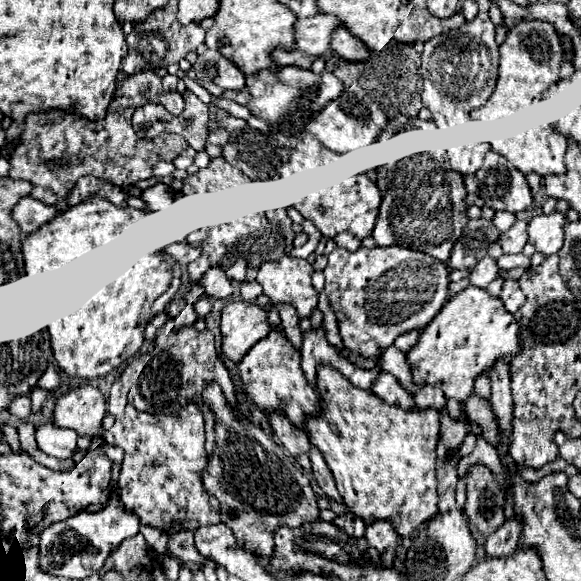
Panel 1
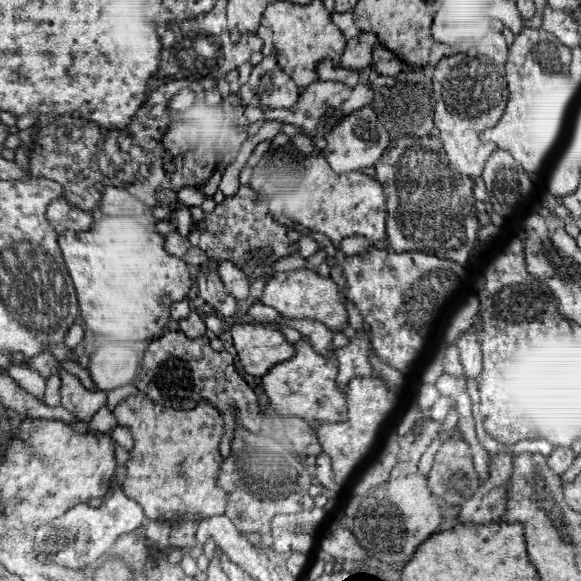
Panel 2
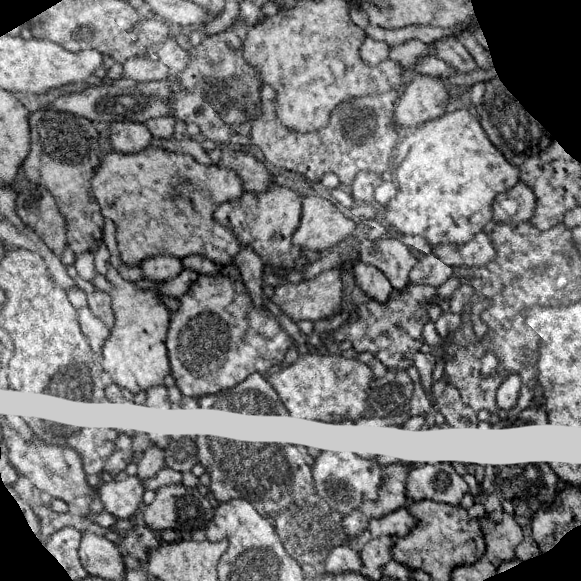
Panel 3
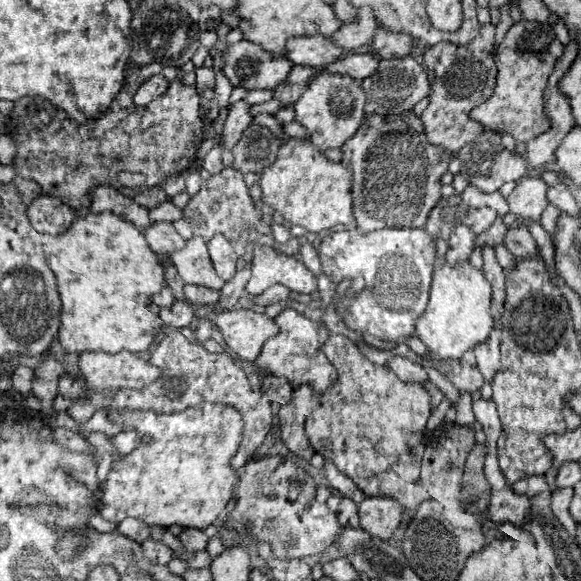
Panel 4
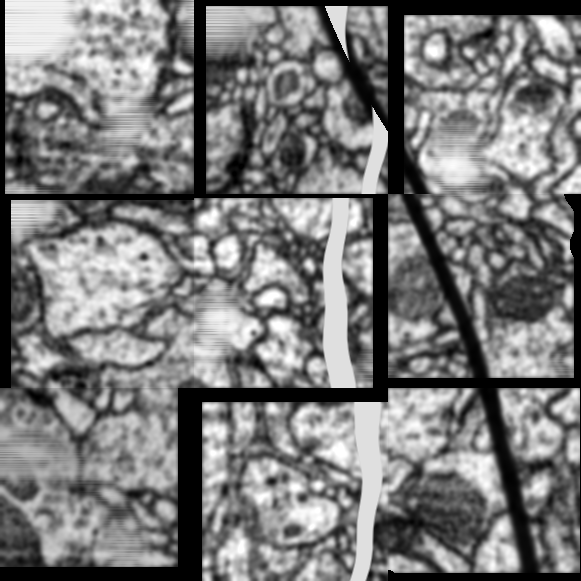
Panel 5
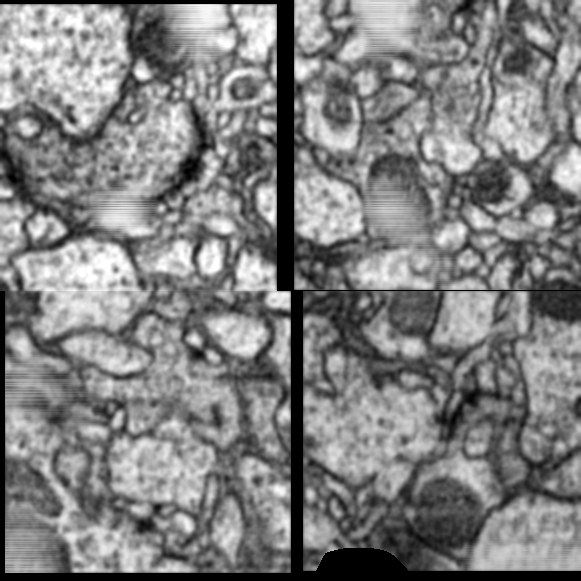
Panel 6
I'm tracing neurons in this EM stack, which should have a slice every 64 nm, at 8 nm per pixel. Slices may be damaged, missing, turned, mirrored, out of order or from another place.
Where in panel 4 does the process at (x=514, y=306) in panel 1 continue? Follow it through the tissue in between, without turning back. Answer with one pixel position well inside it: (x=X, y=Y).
(x=494, y=273)

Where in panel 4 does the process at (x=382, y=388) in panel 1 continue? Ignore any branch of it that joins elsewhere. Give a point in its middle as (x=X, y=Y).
(x=406, y=370)

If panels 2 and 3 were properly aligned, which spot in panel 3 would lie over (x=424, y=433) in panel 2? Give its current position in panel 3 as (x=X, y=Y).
(x=86, y=230)

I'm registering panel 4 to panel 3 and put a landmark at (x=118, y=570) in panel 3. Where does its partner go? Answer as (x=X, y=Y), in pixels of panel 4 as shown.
(x=573, y=142)

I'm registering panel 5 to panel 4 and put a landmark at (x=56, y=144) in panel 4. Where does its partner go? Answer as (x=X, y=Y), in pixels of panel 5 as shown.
(x=65, y=144)

